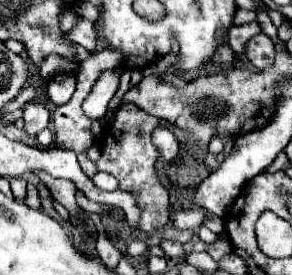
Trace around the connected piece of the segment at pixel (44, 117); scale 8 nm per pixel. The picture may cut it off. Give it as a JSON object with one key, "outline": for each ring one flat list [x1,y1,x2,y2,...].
{"outline":[[34,103,24,109,24,129,30,135,28,137,30,141,34,141,36,135,48,127,48,123,50,123,50,113,42,103]]}

